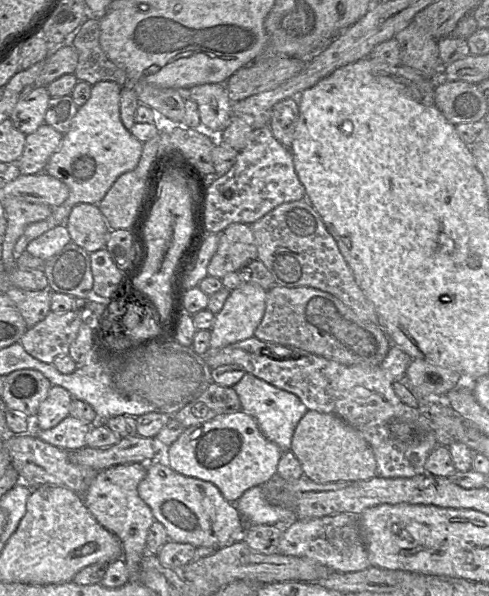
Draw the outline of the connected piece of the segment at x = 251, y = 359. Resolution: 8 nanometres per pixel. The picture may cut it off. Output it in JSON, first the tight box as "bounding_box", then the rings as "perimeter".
{"bounding_box":[202,336,438,478],"perimeter":[[[255,336],[243,341],[236,342],[234,344],[227,345],[219,350],[209,349],[208,354],[202,356],[206,357],[206,362],[211,369],[215,369],[222,365],[231,365],[231,364],[242,366],[247,373],[250,373],[258,377],[259,379],[262,379],[267,383],[276,386],[277,388],[295,394],[304,403],[304,405],[307,407],[308,410],[334,414],[339,418],[341,418],[342,420],[344,420],[346,423],[348,423],[356,430],[358,430],[366,439],[370,447],[372,448],[377,463],[376,476],[378,477],[383,477],[383,478],[413,477],[415,475],[425,473],[425,469],[424,469],[425,462],[429,454],[434,450],[434,448],[438,446],[436,434],[432,427],[430,417],[425,412],[421,411],[420,408],[410,407],[399,399],[399,397],[395,394],[393,390],[391,381],[387,378],[381,366],[364,366],[364,365],[345,366],[335,361],[331,361],[323,357],[314,355],[302,349],[295,348],[295,347],[287,347],[277,343],[262,341],[256,338]]]}

